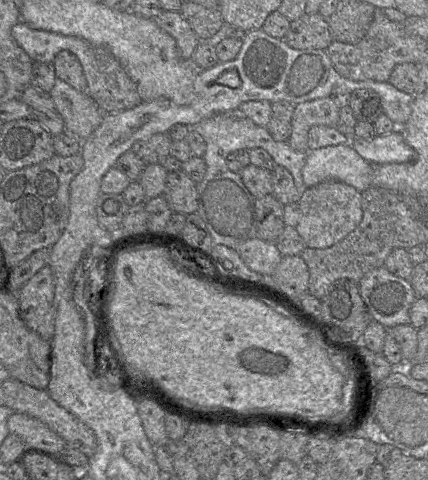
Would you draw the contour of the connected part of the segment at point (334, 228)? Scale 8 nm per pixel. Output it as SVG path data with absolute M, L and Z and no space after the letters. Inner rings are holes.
M329 180L308 188L300 197L301 218L295 227L306 247L323 249L340 242L362 219L361 192L336 180Z

